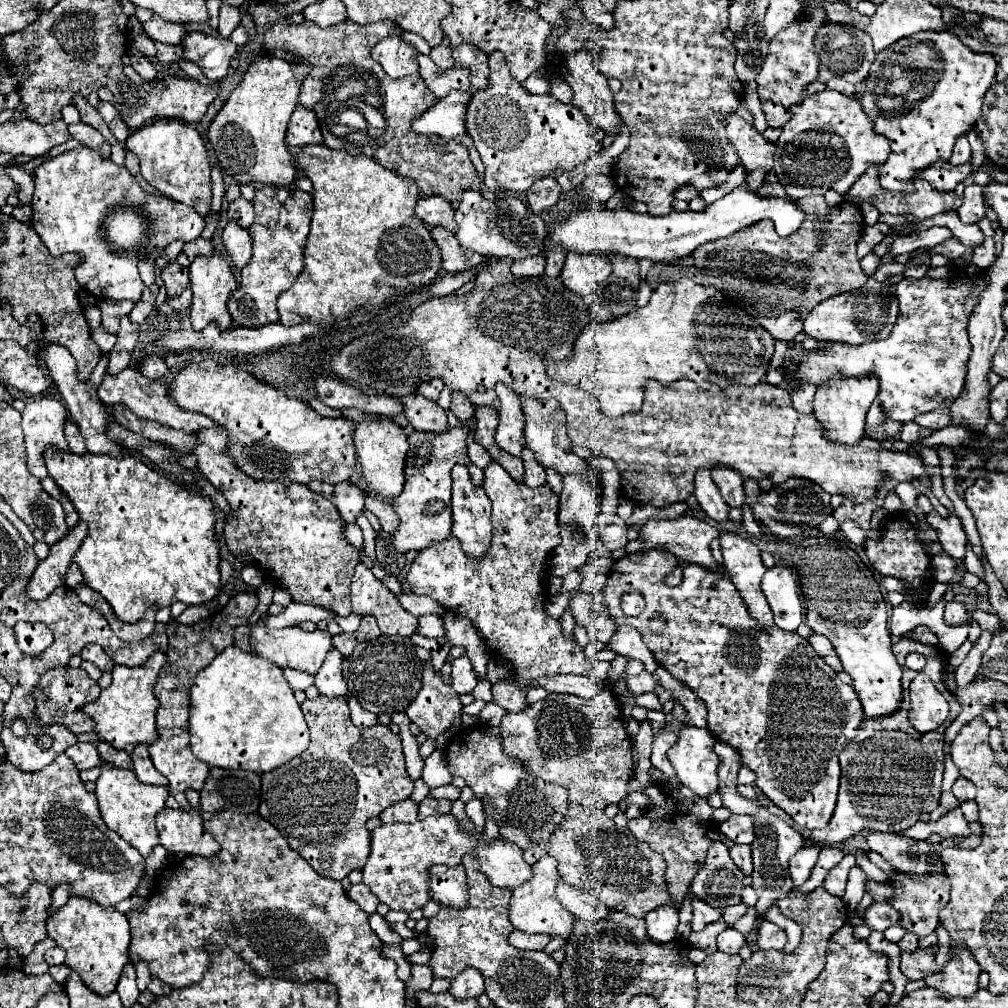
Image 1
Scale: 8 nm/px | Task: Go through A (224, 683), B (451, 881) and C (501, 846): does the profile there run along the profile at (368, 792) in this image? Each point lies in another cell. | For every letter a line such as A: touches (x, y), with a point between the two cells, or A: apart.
A: touches (303, 751)
B: apart
C: touches (369, 851)

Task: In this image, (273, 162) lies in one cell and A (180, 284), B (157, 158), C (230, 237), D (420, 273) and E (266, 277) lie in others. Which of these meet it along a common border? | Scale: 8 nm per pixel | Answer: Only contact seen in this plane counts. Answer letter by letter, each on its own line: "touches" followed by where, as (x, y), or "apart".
A: apart
B: touches (206, 142)
C: apart
D: touches (295, 163)
E: touches (273, 185)

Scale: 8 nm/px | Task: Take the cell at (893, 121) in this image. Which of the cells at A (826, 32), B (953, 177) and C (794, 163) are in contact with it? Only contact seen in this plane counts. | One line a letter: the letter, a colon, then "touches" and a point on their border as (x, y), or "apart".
A: touches (869, 67)
B: touches (930, 165)
C: touches (875, 130)

